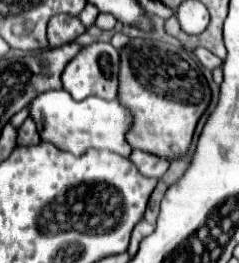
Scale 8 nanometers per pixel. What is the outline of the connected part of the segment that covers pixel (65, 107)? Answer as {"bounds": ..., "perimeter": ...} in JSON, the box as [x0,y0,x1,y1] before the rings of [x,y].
{"bounds":[27,90,133,156],"perimeter":[[[49,90],[33,98],[27,108],[31,110],[29,118],[39,126],[41,140],[51,142],[59,150],[71,152],[75,156],[81,156],[89,148],[111,150],[121,156],[129,156],[133,150],[125,140],[125,132],[131,124],[131,116],[117,100],[107,102],[103,98],[91,96],[77,102],[65,90]]]}

